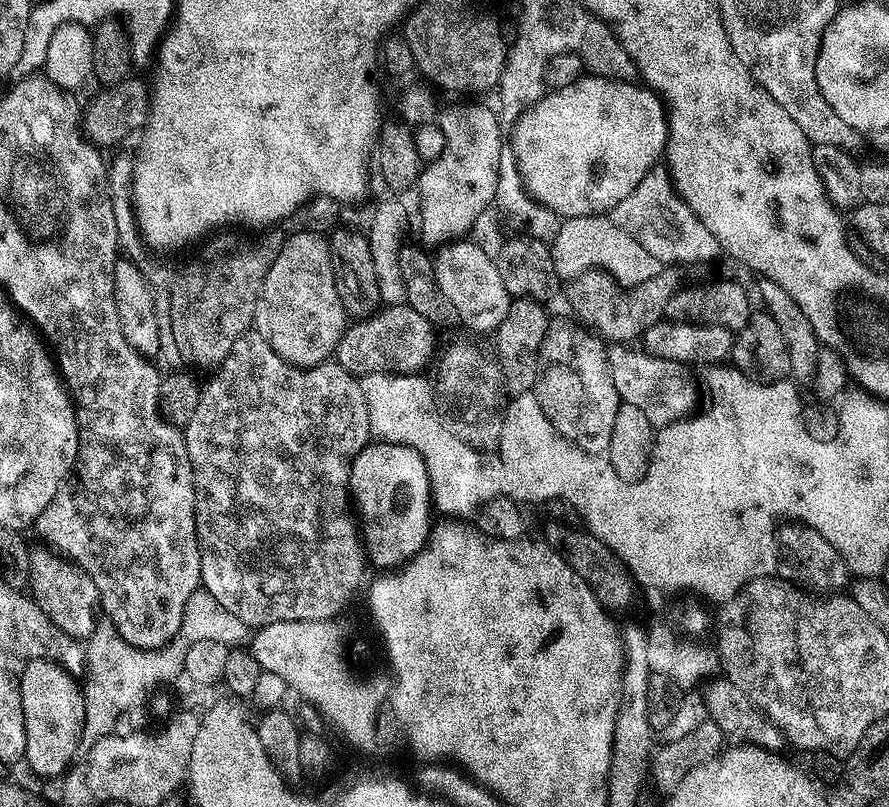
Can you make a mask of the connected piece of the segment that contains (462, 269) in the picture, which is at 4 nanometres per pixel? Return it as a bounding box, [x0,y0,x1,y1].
[438,248,509,338]

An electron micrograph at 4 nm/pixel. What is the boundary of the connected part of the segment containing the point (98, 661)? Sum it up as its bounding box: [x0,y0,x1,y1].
[83,620,184,732]

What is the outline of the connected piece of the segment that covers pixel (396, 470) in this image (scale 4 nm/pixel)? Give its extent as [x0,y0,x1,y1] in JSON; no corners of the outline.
[356,445,431,569]

